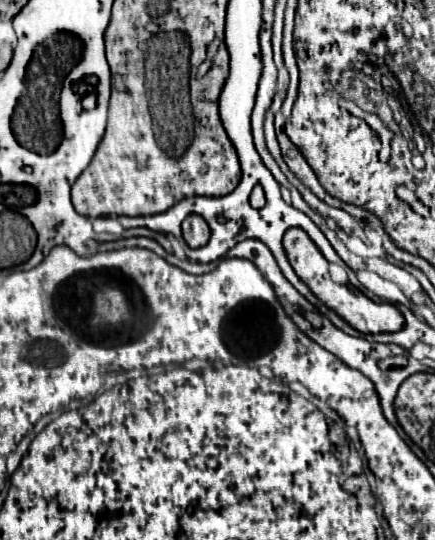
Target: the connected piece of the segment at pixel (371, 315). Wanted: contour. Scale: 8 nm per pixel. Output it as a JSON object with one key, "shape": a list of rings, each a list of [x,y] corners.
{"shape":[[[289,228],[283,236],[283,248],[287,252],[287,258],[295,270],[295,274],[309,286],[309,290],[331,310],[335,310],[343,320],[347,320],[355,330],[363,334],[379,334],[379,332],[397,332],[401,328],[401,312],[389,302],[373,302],[369,300],[361,290],[349,286],[349,284],[335,284],[329,276],[329,262],[319,252],[319,248],[313,244],[313,240],[303,232],[301,228]]]}

